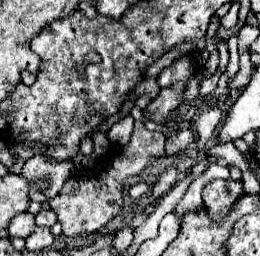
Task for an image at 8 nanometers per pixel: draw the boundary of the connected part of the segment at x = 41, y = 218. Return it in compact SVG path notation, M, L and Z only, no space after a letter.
M41 208L41 212L35 216L35 222L37 222L37 226L49 226L51 228L57 222L57 216L53 214L53 210Z

